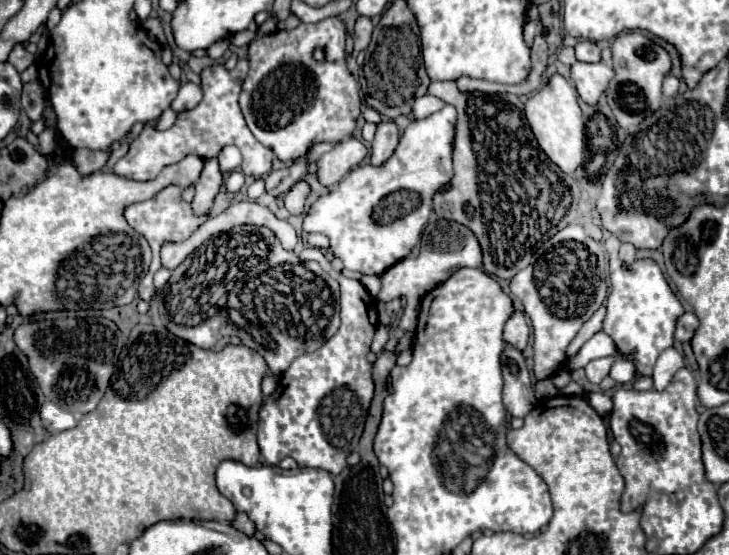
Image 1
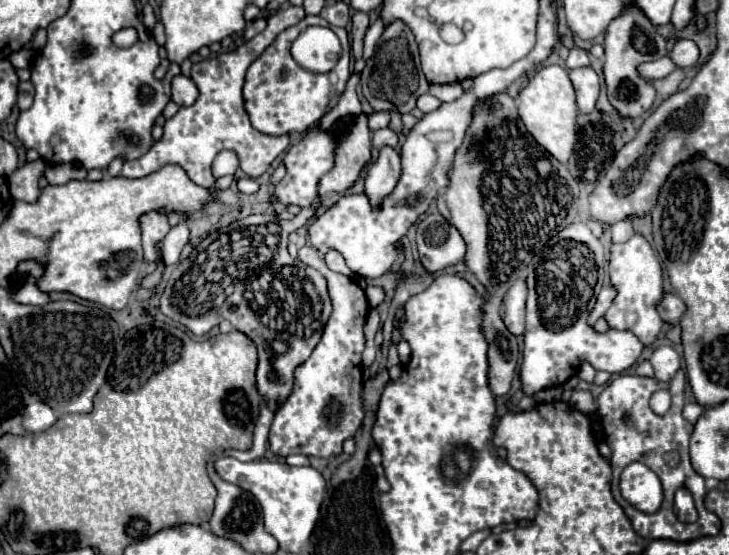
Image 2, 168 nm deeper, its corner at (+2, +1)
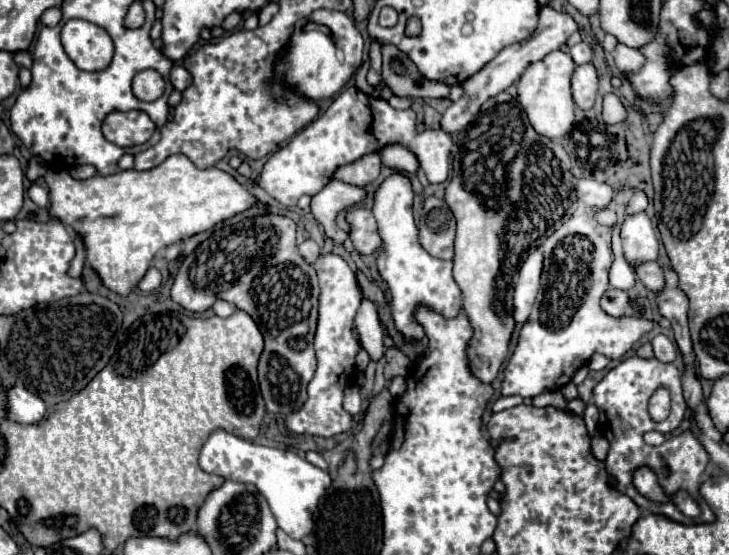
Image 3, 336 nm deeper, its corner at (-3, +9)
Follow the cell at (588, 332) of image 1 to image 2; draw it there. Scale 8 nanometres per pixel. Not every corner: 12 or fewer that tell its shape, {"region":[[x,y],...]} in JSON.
{"region":[[610,284],[598,294],[598,302],[590,312],[588,324],[604,316],[610,308],[616,292]]}

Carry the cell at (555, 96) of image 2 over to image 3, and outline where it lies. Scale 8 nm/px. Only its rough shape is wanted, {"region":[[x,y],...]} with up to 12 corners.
{"region":[[573,58],[529,64],[517,100],[551,140],[573,128]]}

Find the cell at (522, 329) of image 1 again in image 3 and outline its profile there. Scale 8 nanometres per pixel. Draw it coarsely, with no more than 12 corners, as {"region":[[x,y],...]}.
{"region":[[543,252],[527,256],[515,284],[515,322],[529,318],[535,302]]}

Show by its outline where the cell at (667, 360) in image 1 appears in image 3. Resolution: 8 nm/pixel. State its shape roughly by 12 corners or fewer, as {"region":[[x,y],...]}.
{"region":[[663,334],[655,336],[655,358],[673,362],[677,358],[677,346]]}

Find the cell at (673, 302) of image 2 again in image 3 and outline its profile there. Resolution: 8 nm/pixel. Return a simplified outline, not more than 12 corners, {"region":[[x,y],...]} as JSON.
{"region":[[657,262],[635,266],[635,274],[651,292],[663,288],[663,270]]}

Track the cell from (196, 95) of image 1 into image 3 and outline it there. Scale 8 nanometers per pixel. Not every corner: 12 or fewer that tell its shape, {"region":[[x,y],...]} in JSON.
{"region":[[173,66],[169,80],[177,90],[191,84],[183,66]]}

